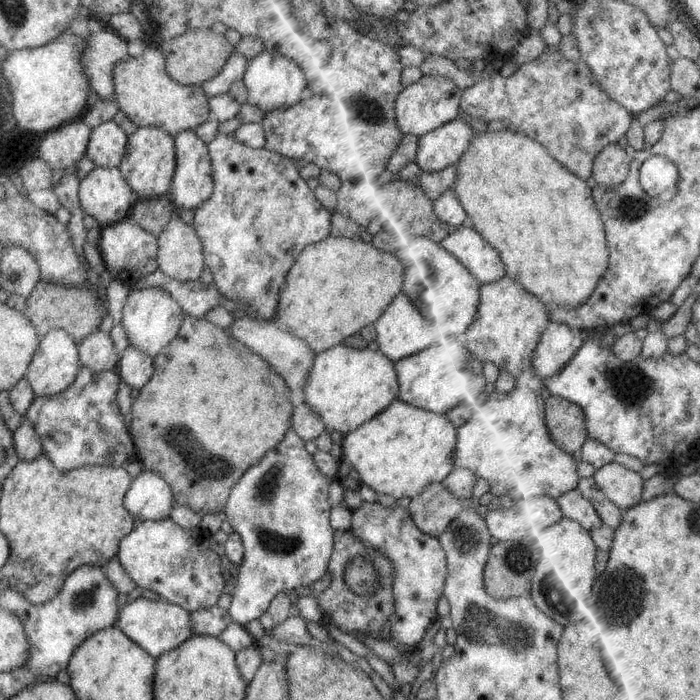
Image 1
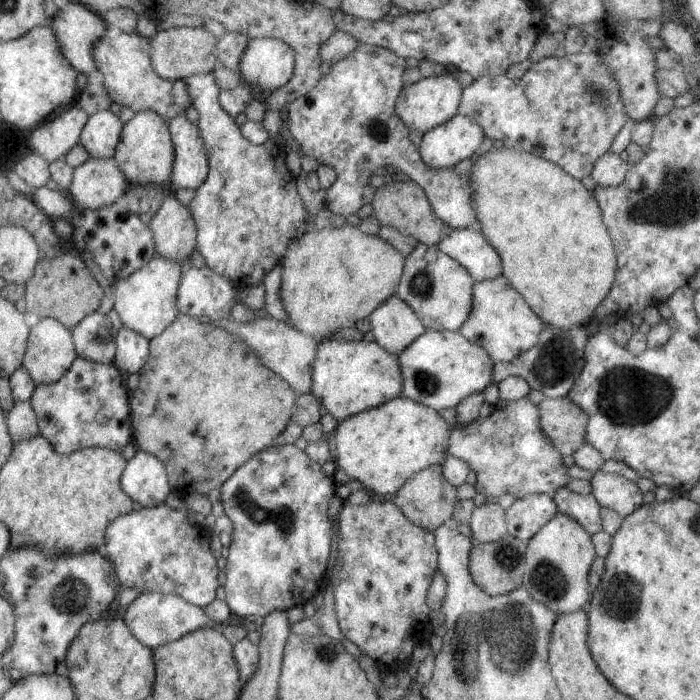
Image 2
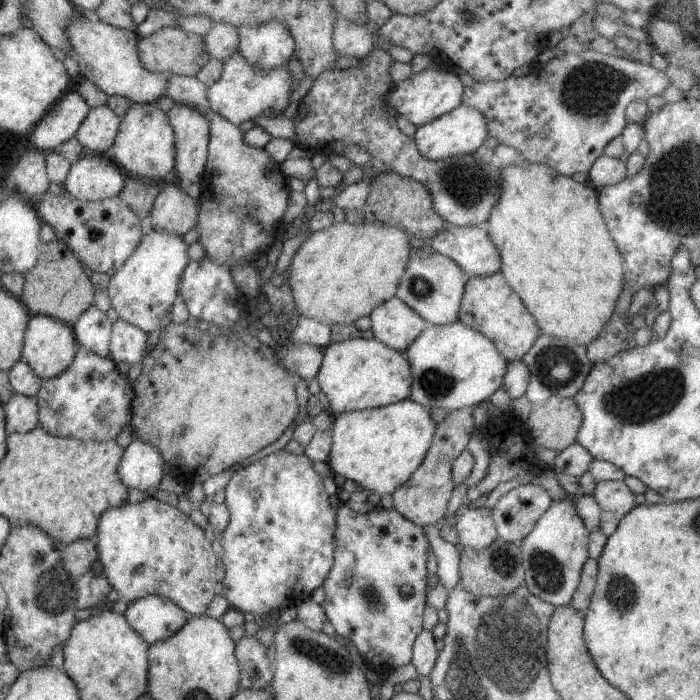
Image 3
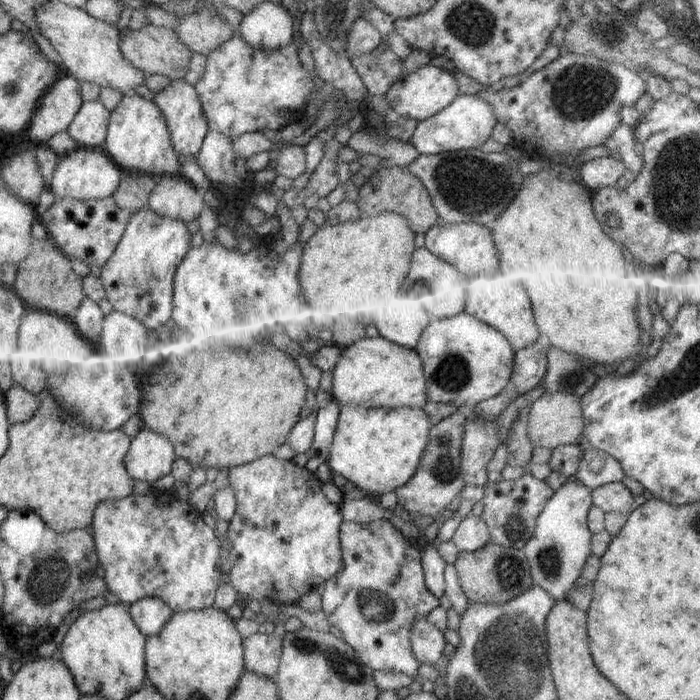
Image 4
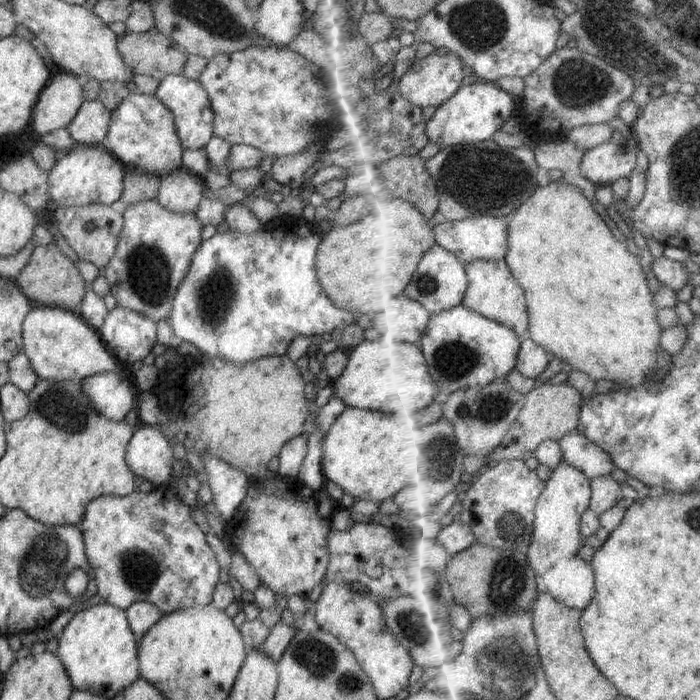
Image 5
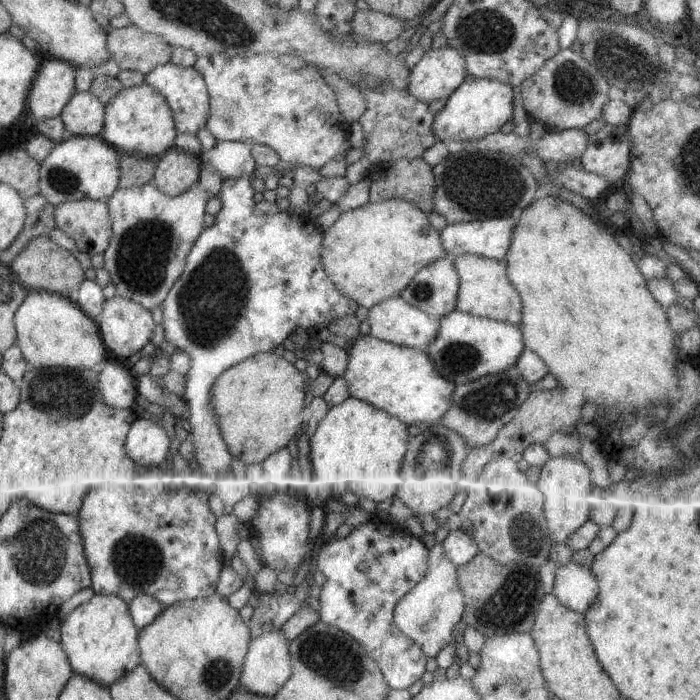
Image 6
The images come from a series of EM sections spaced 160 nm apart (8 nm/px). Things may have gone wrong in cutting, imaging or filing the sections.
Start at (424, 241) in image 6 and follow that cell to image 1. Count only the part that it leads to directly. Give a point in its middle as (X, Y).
(335, 288)

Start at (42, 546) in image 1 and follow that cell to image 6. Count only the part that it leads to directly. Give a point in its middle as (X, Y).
(62, 438)

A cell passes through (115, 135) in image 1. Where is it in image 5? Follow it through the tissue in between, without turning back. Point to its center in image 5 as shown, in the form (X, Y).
(89, 126)

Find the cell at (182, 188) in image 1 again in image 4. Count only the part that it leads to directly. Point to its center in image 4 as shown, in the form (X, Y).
(179, 102)

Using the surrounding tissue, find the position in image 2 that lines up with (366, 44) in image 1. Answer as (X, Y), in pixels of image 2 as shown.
(369, 49)

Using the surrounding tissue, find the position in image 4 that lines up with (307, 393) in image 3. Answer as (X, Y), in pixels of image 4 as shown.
(311, 393)

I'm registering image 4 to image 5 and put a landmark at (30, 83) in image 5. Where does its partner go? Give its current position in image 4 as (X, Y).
(25, 78)

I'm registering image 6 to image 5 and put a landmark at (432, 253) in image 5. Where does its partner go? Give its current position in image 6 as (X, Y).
(428, 258)

